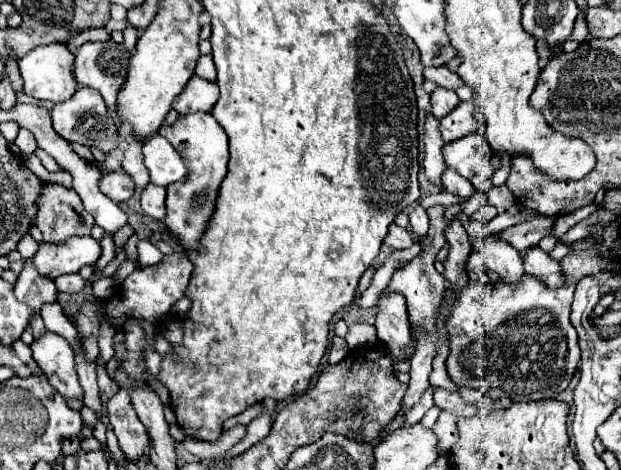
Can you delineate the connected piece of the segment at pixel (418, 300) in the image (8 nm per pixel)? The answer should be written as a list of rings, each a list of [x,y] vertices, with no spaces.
[[[432,206],[428,208],[428,218],[430,218],[430,228],[426,232],[426,246],[422,248],[422,252],[410,260],[404,268],[396,270],[386,292],[400,292],[404,294],[406,298],[406,304],[408,304],[408,314],[410,314],[410,324],[416,332],[416,352],[414,356],[410,358],[410,382],[408,382],[408,390],[402,398],[402,414],[406,414],[422,396],[422,392],[426,390],[426,386],[430,384],[428,378],[430,378],[430,372],[432,372],[432,358],[436,354],[436,310],[440,306],[440,300],[442,300],[442,292],[446,290],[446,278],[434,268],[434,258],[438,254],[438,250],[446,244],[444,240],[444,228],[448,224],[448,220],[444,218],[444,206]]]

